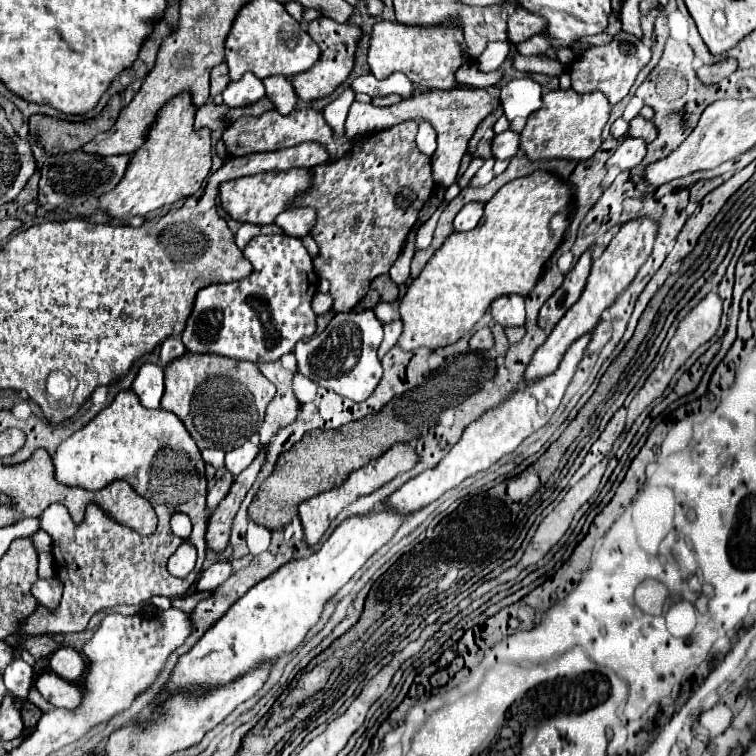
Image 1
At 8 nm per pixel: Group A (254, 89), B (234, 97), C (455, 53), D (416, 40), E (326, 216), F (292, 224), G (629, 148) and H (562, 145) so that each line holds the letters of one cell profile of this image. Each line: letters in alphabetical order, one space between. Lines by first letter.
A B
C D
E
F
G
H

